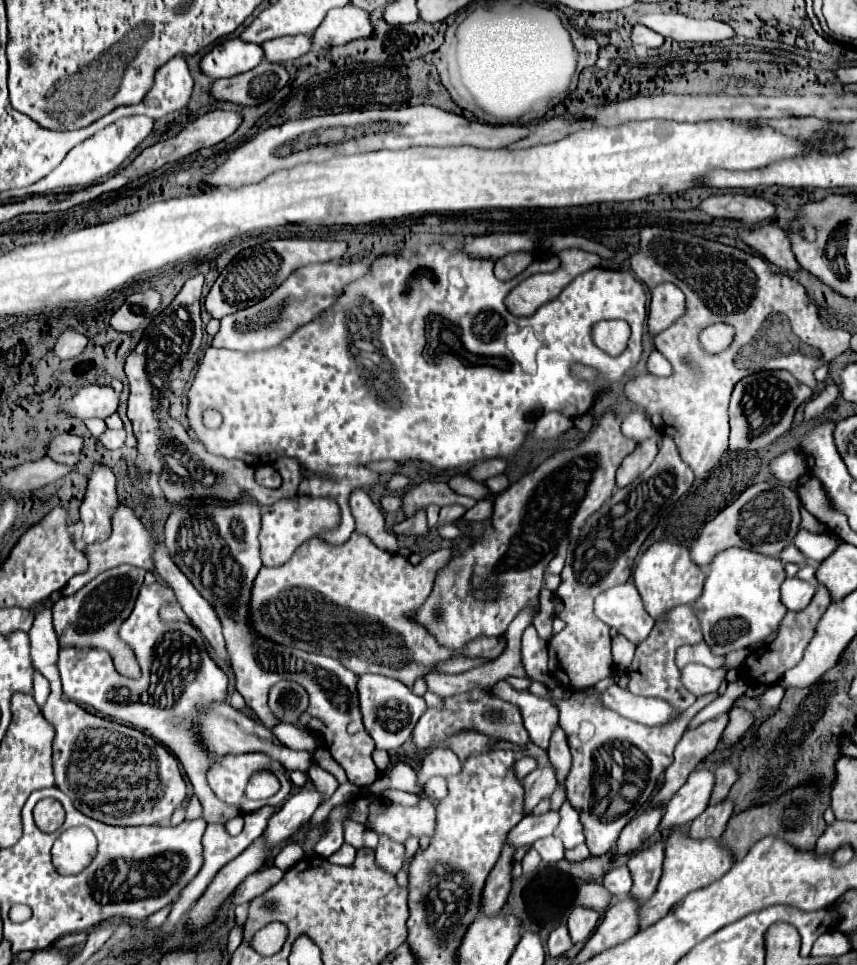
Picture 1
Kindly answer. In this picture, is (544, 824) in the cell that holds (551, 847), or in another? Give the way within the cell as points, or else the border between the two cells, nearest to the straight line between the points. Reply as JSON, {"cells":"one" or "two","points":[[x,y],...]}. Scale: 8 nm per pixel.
{"cells":"two","points":[[531,847],[531,845],[534,845],[534,842],[537,842],[542,838],[547,838],[548,836],[553,835]]}

